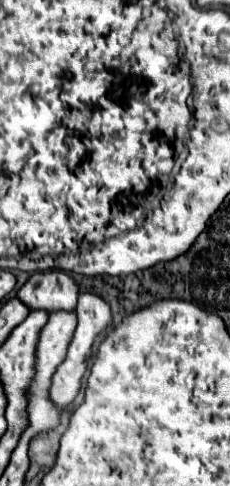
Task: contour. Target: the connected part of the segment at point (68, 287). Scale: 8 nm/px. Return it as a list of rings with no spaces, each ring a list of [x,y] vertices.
[[[60,270],[50,272],[38,272],[28,278],[28,282],[18,290],[16,294],[22,304],[26,304],[30,310],[74,310],[78,300],[78,284]]]

